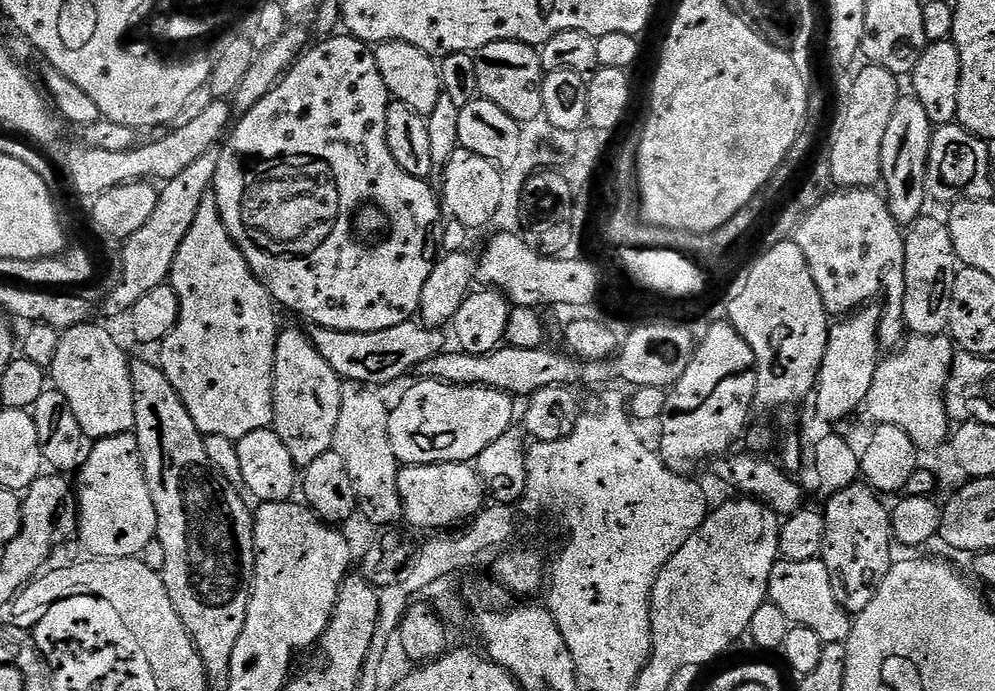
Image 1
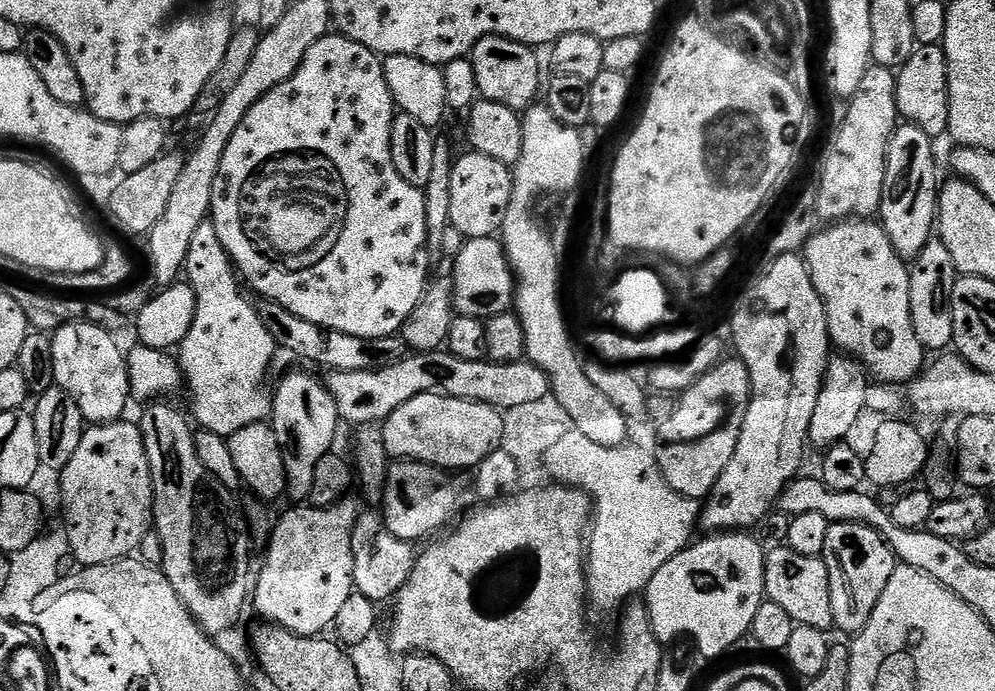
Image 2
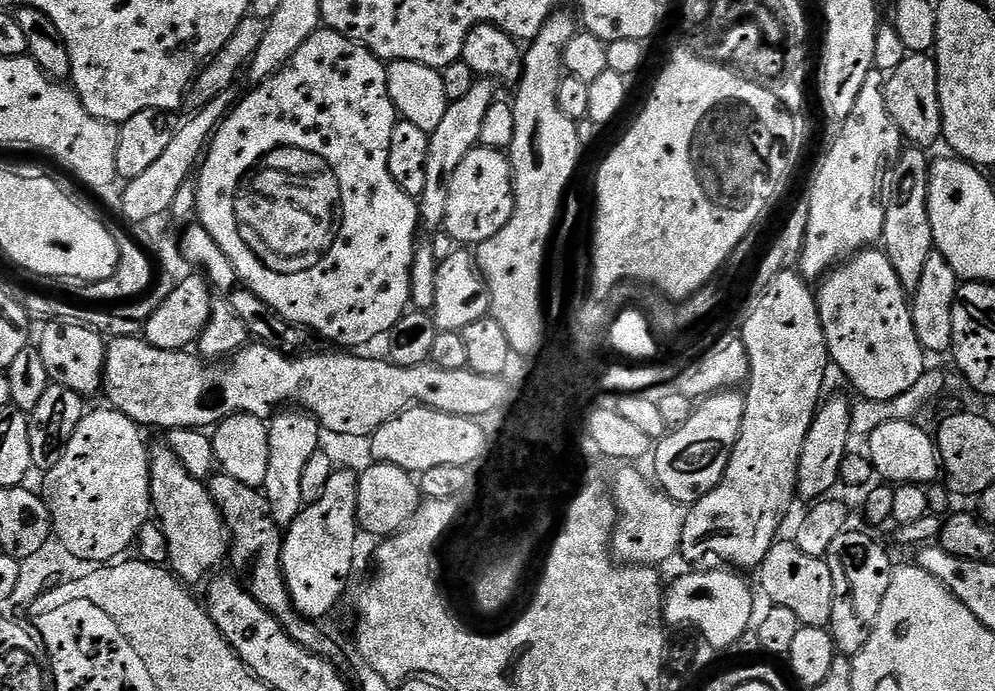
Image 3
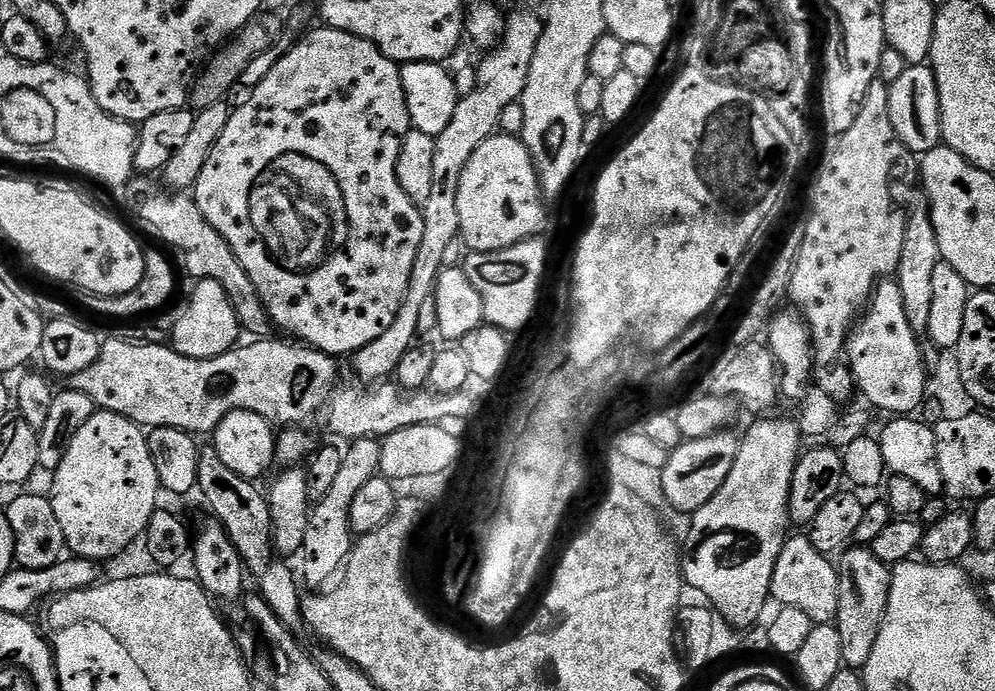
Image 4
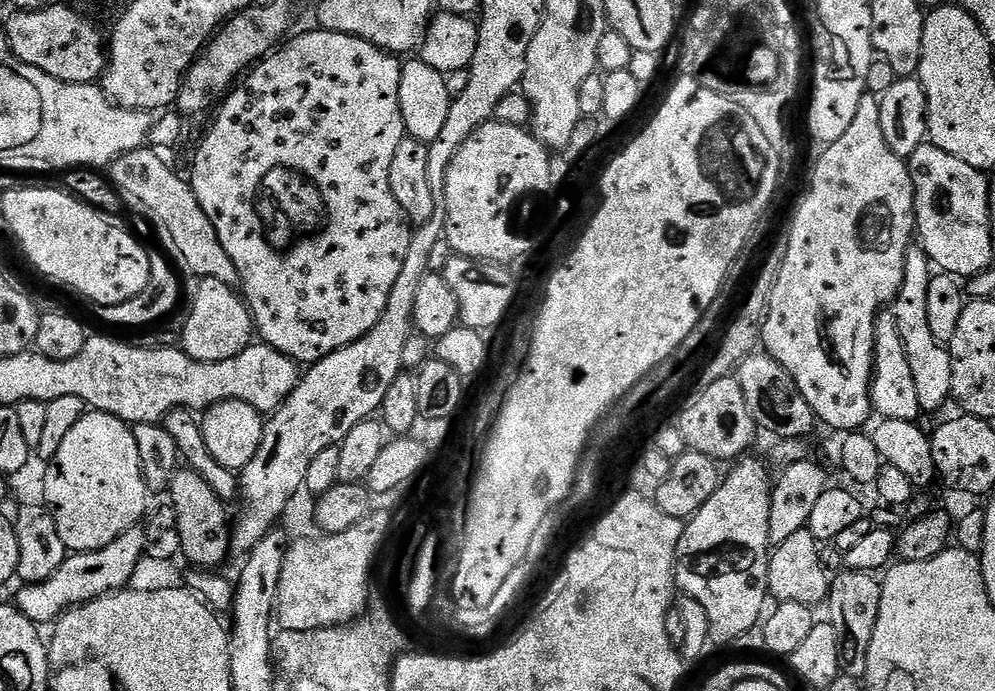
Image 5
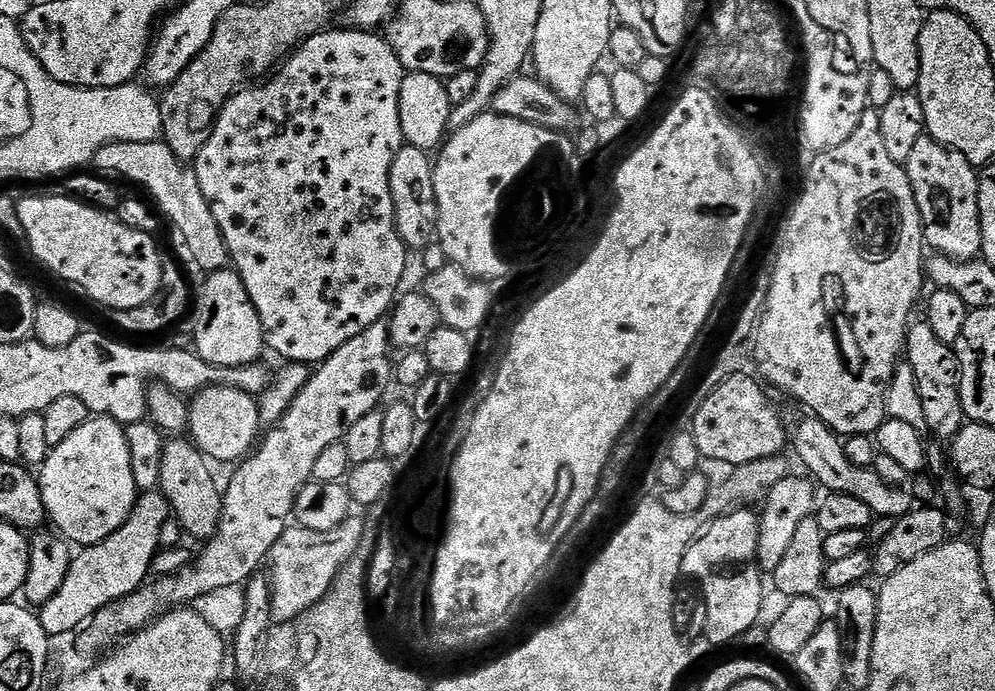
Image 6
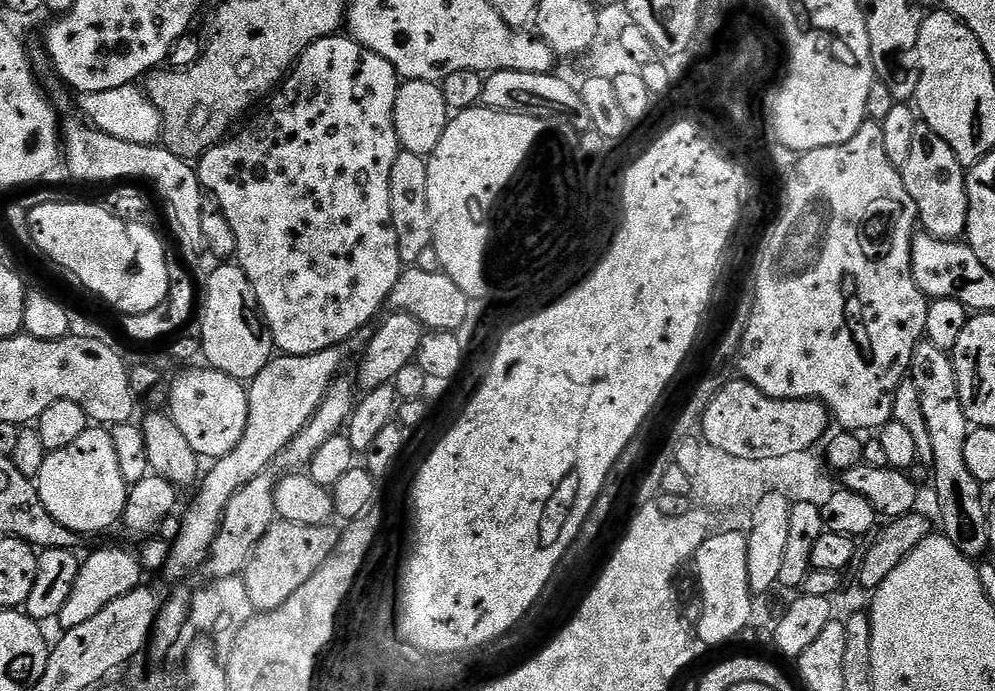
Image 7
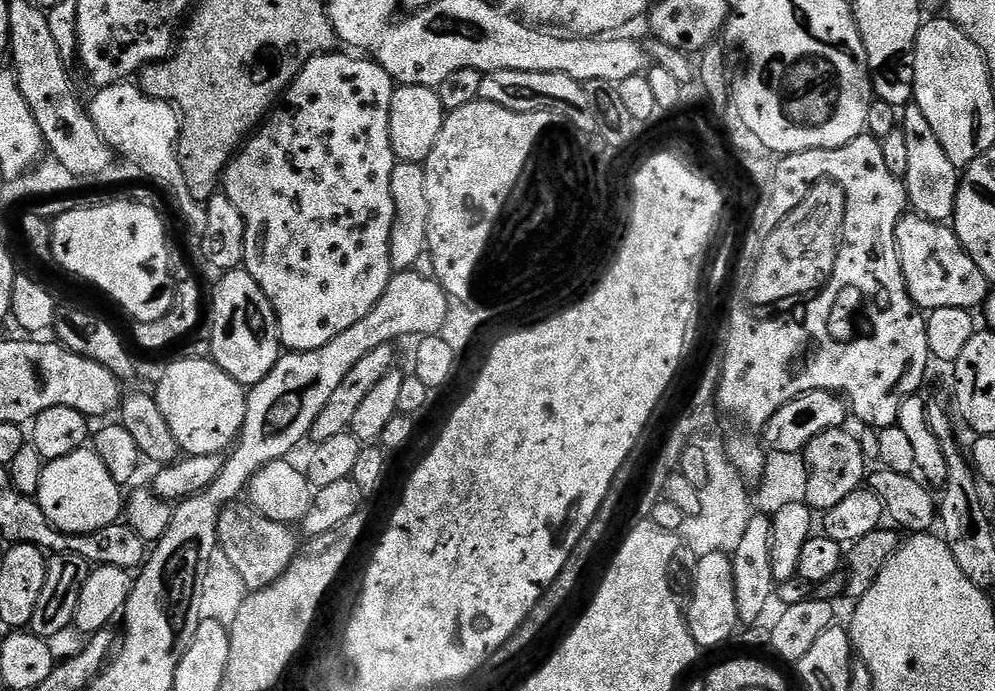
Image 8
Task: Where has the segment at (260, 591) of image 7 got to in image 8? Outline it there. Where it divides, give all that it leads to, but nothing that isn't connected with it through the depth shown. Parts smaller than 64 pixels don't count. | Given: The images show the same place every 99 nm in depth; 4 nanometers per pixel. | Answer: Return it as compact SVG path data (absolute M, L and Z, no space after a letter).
M247 502L226 504L218 518L219 547L234 562L234 570L242 574L242 582L249 590L270 586L292 565L298 551L292 531L289 525L266 518Z

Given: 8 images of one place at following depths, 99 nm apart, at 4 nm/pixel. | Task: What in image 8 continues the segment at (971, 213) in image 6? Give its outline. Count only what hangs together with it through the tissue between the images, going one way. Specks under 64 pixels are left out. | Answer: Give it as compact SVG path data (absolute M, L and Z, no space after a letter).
M905 104L902 115L899 117L898 126L906 134L908 148L908 168L902 177L904 189L908 191L908 202L911 211L918 216L925 216L931 220L948 222L955 217L956 199L960 189L961 169L946 158L946 150L942 150L942 142L938 142L938 134L930 126L926 114L917 104Z

